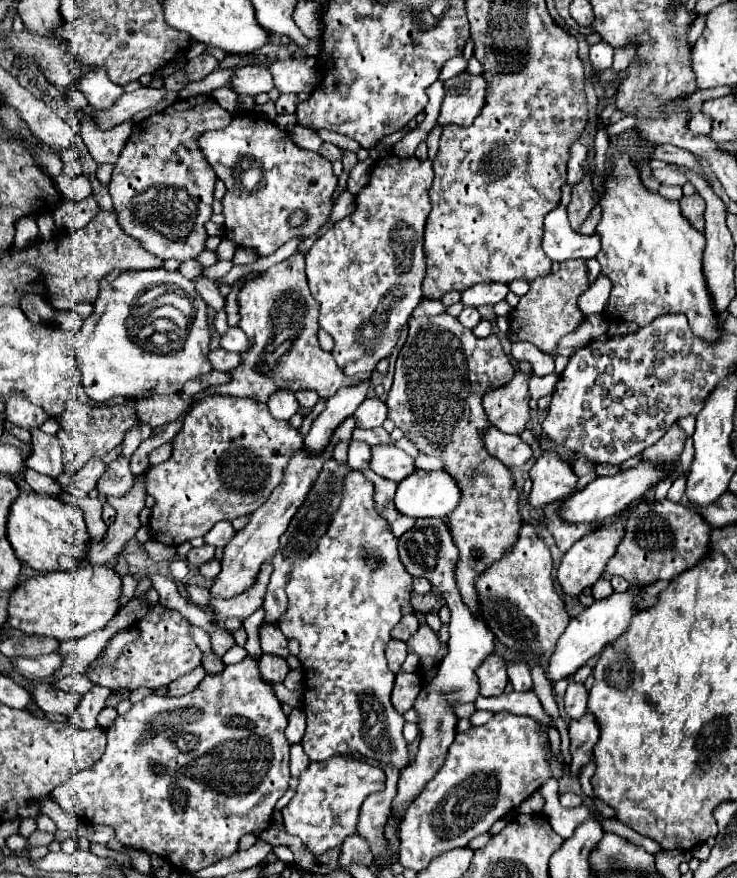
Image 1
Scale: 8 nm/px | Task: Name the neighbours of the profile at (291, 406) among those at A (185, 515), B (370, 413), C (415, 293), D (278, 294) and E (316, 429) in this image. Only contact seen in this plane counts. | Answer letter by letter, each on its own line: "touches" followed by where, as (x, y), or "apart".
A: touches (273, 416)
B: apart
C: apart
D: touches (277, 392)
E: apart

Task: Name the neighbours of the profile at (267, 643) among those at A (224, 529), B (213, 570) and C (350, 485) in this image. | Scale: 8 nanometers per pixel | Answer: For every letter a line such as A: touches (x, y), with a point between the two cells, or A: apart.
A: apart
B: apart
C: touches (281, 631)

